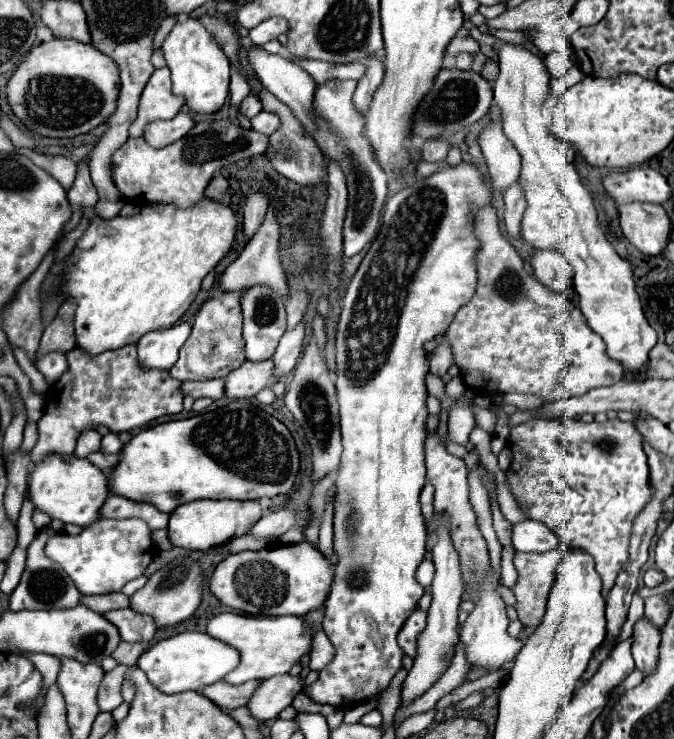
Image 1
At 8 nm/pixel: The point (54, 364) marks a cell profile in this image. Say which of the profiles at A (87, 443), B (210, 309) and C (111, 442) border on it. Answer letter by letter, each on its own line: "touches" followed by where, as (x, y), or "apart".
A: apart
B: apart
C: apart

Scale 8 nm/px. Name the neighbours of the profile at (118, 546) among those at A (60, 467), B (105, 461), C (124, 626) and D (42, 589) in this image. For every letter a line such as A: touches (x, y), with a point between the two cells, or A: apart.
A: touches (92, 523)
B: apart
C: apart
D: touches (60, 566)

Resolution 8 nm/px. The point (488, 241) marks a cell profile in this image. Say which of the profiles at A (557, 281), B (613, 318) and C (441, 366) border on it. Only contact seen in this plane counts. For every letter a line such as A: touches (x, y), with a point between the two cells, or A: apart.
A: touches (550, 289)
B: touches (600, 337)
C: touches (449, 348)

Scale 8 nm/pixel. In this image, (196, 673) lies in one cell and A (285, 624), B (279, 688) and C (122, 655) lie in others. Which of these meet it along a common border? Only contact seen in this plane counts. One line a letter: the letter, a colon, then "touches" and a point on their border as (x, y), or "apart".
A: touches (228, 645)
B: apart
C: touches (140, 656)

